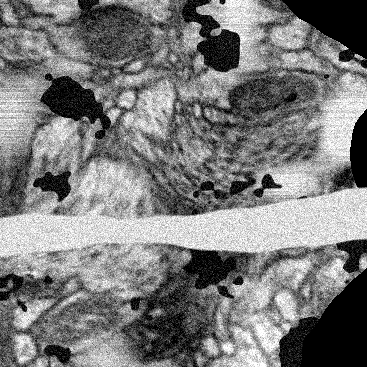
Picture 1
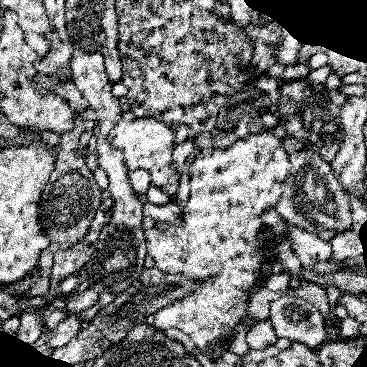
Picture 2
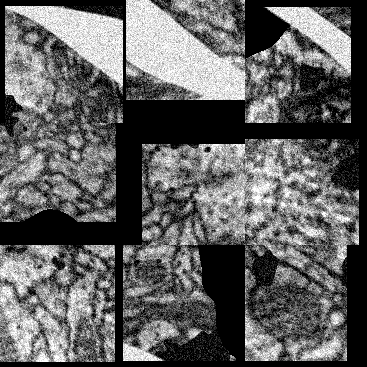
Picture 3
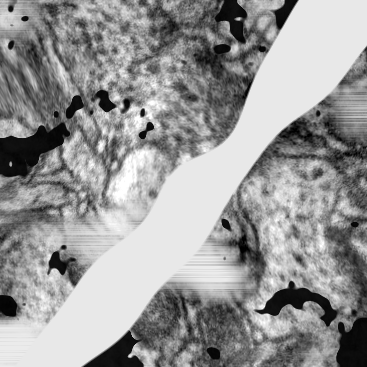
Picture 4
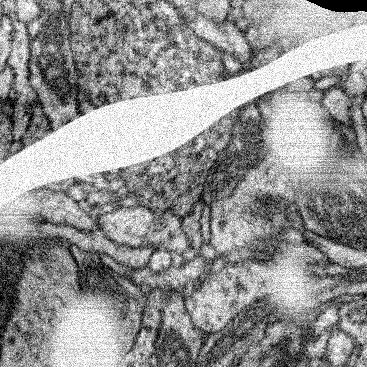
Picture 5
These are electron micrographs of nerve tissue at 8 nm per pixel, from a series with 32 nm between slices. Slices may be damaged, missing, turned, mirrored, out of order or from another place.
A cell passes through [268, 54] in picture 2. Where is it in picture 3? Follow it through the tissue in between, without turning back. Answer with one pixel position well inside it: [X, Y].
[25, 149]

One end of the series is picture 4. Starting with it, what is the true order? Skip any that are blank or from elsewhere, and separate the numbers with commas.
4, 2, 1, 3, 5

